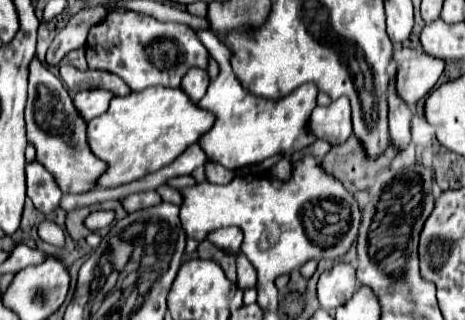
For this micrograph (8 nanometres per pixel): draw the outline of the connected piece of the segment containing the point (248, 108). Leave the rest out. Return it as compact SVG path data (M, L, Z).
M200 31L198 37L220 65L220 75L210 83L206 95L198 101L202 109L214 113L216 117L214 125L198 141L210 161L220 163L226 169L238 169L242 165L260 163L266 157L272 157L280 151L292 155L294 151L300 151L306 145L314 143L314 137L308 135L306 131L306 123L312 109L316 107L316 95L318 95L316 85L306 83L280 101L268 101L250 95L240 85L230 67L230 51L210 31Z

